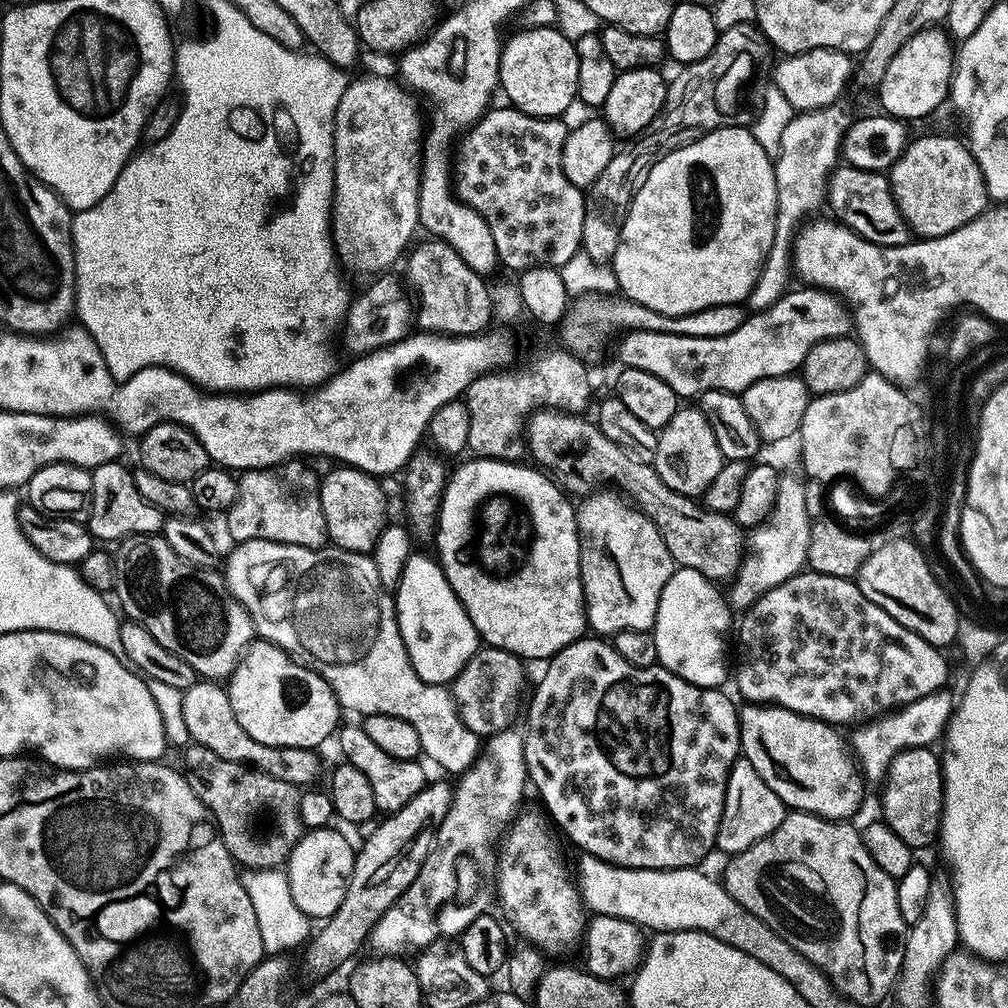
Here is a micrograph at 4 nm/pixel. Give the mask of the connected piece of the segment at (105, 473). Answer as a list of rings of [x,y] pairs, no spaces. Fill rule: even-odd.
[[[113,462],[91,469],[92,505],[88,511],[86,527],[97,541],[119,542],[126,536],[150,536],[159,533],[166,520],[165,513],[150,506],[150,502],[138,494],[132,472],[122,465],[123,463]]]

